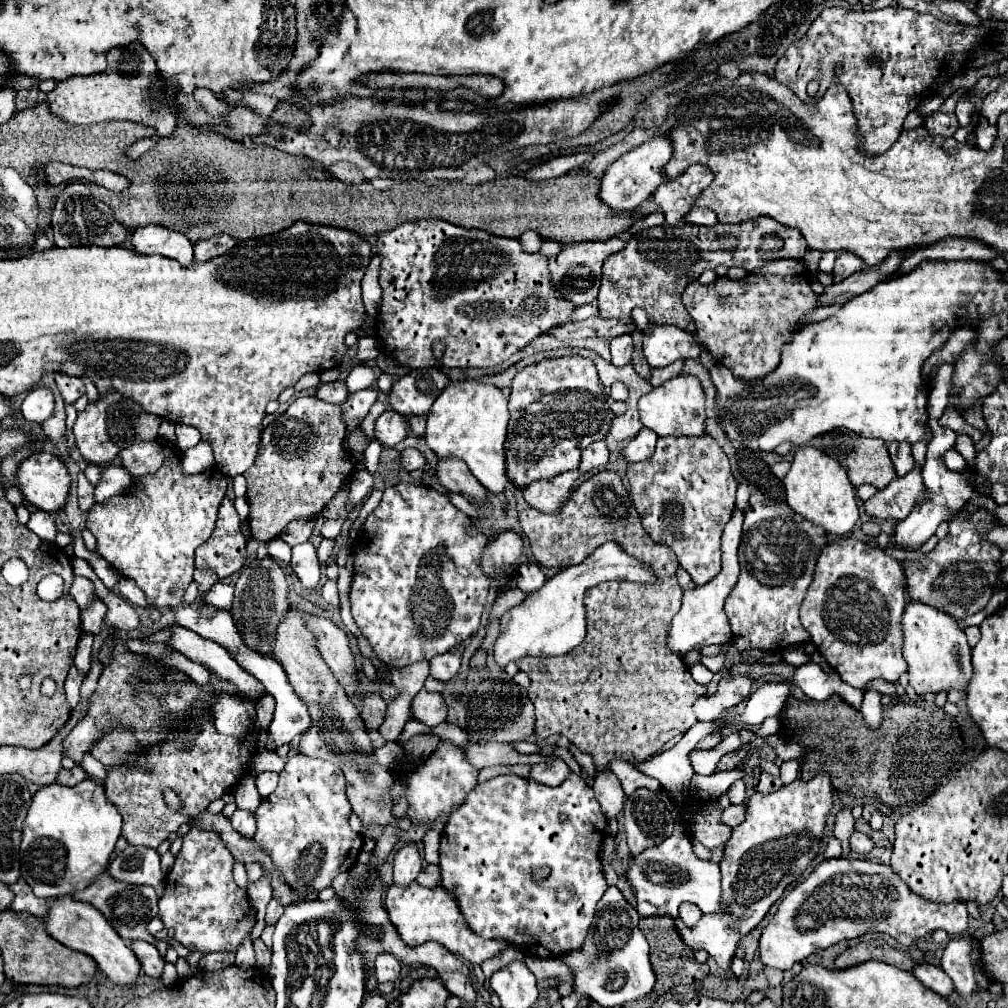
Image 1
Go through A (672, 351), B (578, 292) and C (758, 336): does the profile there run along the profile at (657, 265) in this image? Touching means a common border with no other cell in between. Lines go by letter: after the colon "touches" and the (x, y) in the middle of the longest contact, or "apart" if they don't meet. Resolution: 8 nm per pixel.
A: touches (675, 326)
B: touches (602, 267)
C: touches (686, 308)

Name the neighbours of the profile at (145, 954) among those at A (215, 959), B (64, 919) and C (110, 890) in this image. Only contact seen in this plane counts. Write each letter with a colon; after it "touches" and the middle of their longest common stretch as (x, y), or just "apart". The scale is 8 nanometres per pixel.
A: apart
B: touches (137, 957)
C: touches (138, 939)

